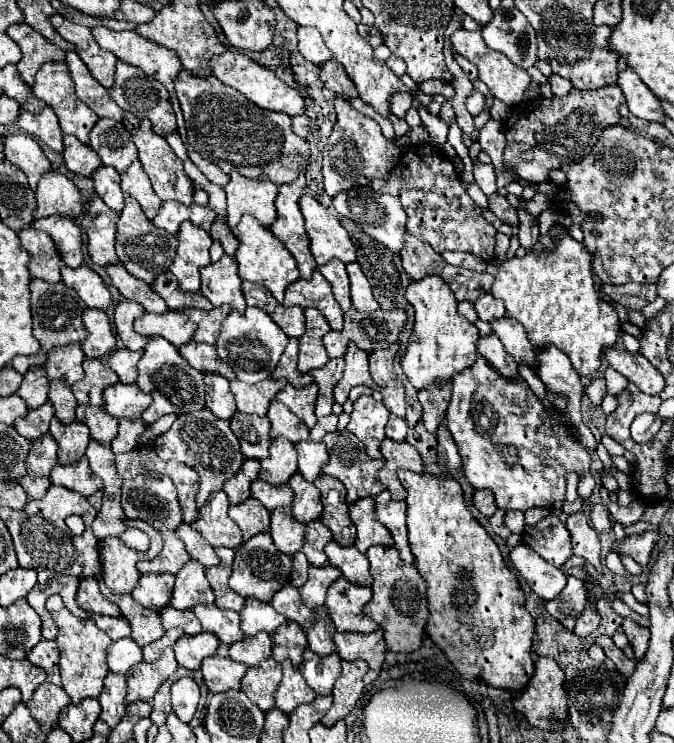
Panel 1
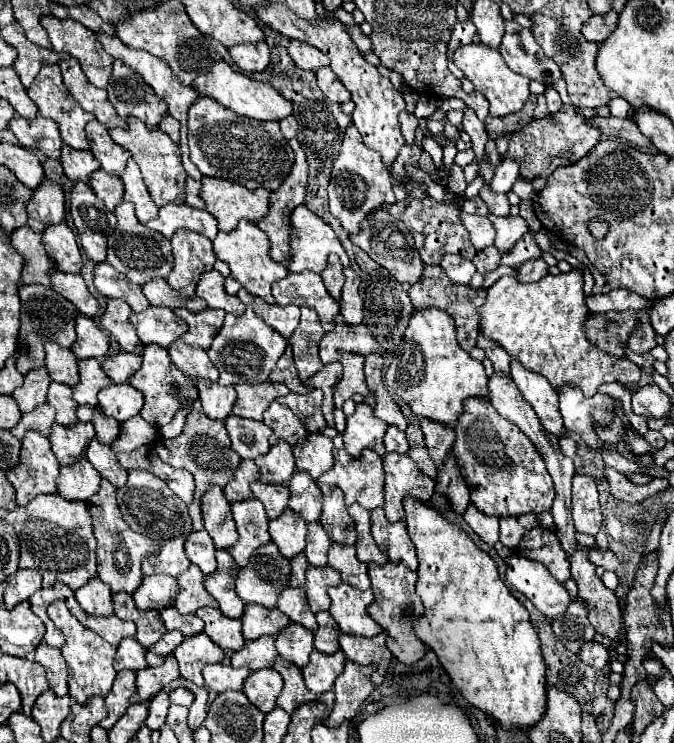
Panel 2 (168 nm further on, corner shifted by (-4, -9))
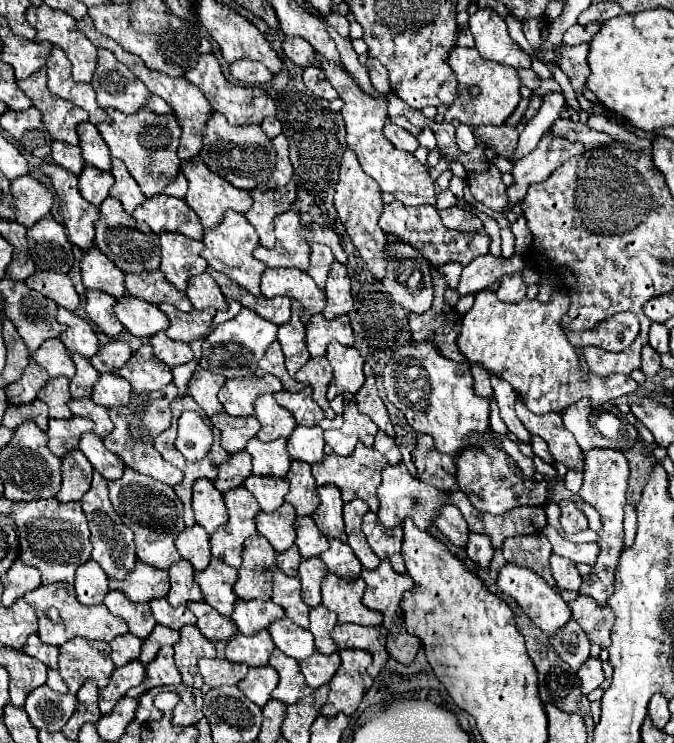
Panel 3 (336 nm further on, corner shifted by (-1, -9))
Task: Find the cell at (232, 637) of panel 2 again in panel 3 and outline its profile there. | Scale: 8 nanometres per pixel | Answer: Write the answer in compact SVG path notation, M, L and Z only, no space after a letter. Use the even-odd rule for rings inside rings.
M204 601L190 603L186 607L196 615L196 619L198 619L196 627L210 641L230 641L230 637L234 637L238 633L236 625L234 625L234 621L230 617L222 617L216 609L206 605Z

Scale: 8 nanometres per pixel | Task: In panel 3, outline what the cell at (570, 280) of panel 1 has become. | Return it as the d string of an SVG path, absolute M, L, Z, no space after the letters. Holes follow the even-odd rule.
M482 289L482 293L476 293L474 297L474 307L462 319L458 349L470 363L482 363L488 373L504 377L514 391L524 397L524 403L532 413L560 413L584 397L588 397L592 405L602 405L636 391L638 383L630 375L594 377L594 373L580 371L578 353L560 325L570 307L570 293L556 289L546 303L536 297L504 303L498 301L496 291L492 289Z

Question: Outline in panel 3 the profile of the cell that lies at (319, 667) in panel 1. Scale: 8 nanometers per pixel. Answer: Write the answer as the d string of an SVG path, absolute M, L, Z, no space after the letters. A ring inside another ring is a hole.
M314 651L308 659L304 659L300 663L300 669L306 677L306 685L312 689L326 685L334 677L338 667L340 667L340 653L338 651L334 651L332 655L322 655L322 653Z

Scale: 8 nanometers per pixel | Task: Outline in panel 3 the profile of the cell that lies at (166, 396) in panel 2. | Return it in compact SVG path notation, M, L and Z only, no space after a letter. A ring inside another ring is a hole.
M150 343L140 345L140 349L120 369L120 375L130 381L132 393L136 395L158 391L172 381L170 367L166 367L162 361L158 361L158 357L154 357Z

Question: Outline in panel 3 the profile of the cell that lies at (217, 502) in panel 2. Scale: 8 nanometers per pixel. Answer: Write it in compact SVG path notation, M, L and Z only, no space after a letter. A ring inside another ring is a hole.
M198 479L194 483L192 509L196 515L196 523L202 525L208 535L228 521L224 497L222 493L218 493L210 479Z

